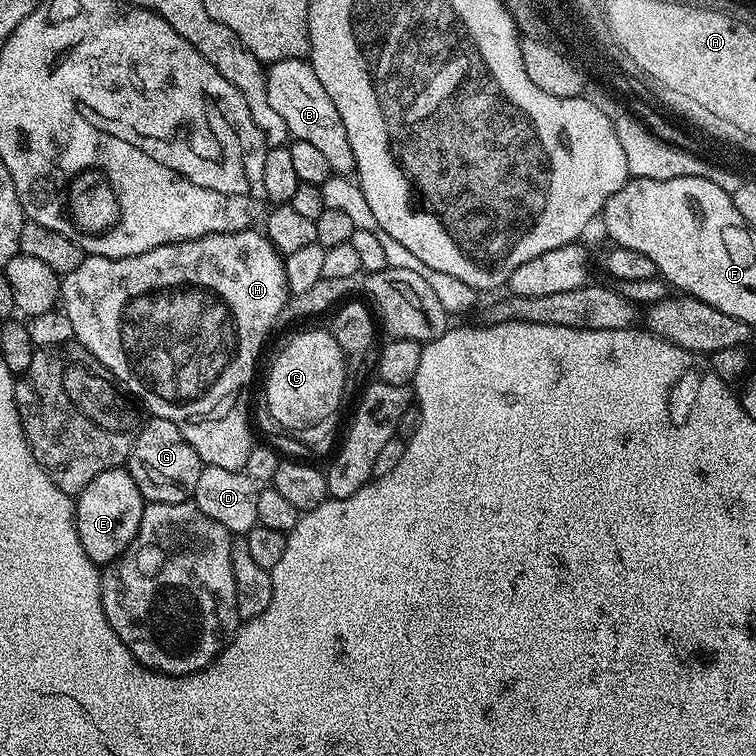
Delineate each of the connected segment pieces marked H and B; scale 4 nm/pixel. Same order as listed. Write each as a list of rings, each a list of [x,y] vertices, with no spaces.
[[[260,230],[219,232],[193,240],[179,240],[126,258],[85,255],[83,262],[76,269],[63,273],[60,282],[62,311],[70,318],[70,326],[74,326],[75,343],[94,358],[98,358],[98,362],[102,362],[102,366],[106,366],[110,374],[114,374],[114,378],[121,386],[135,396],[147,411],[148,408],[152,411],[151,415],[155,419],[174,422],[174,426],[182,430],[186,442],[194,446],[194,450],[205,465],[222,466],[222,470],[235,472],[244,469],[254,445],[252,428],[248,425],[248,387],[251,386],[252,375],[256,372],[256,359],[260,356],[260,347],[263,346],[268,331],[276,324],[278,310],[282,310],[282,306],[289,298],[284,256],[277,252],[267,235]]]
[[[307,59],[280,60],[271,65],[266,72],[266,98],[270,98],[270,107],[275,110],[282,122],[286,122],[286,130],[292,140],[311,142],[315,148],[324,155],[326,162],[330,162],[333,173],[348,174],[356,167],[352,151],[350,150],[350,138],[346,138],[346,126],[342,126],[342,118],[338,118],[338,110],[334,110],[334,102],[330,102],[330,94],[318,82],[318,74],[314,74],[311,63]]]

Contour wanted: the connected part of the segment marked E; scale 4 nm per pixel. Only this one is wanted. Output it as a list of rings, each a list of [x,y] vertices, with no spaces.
[[[121,466],[98,474],[98,478],[94,478],[94,482],[90,482],[90,486],[83,488],[75,497],[74,503],[78,542],[82,550],[86,550],[98,566],[107,566],[124,553],[134,534],[138,534],[138,522],[142,522],[146,501],[127,467]]]

